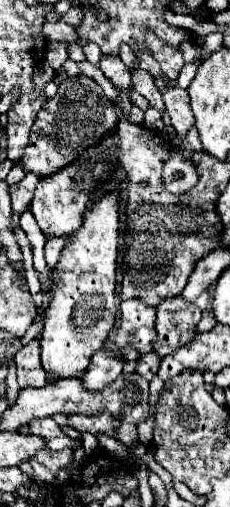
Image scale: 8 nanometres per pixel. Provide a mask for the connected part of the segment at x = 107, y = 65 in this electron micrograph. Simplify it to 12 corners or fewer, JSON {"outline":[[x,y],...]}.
{"outline":[[117,55],[99,69],[117,89],[131,87],[131,69]]}

